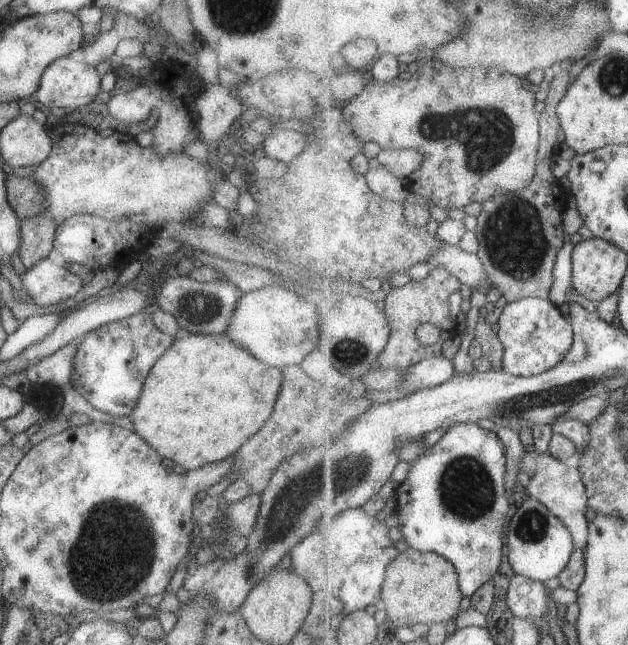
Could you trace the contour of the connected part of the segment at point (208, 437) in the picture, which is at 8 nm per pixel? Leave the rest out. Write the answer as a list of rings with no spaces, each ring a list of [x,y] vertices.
[[[189,333],[186,338],[176,339],[172,346],[156,361],[152,370],[148,373],[142,392],[138,397],[136,406],[129,414],[129,419],[133,424],[133,430],[137,432],[161,458],[168,458],[175,462],[176,467],[180,466],[189,471],[190,469],[199,469],[204,465],[209,465],[225,458],[232,457],[235,452],[253,435],[256,434],[264,423],[272,416],[277,401],[277,396],[282,386],[282,371],[280,368],[271,367],[269,364],[264,364],[260,359],[257,359],[248,350],[238,346],[231,341],[224,333],[221,335],[201,335]]]

